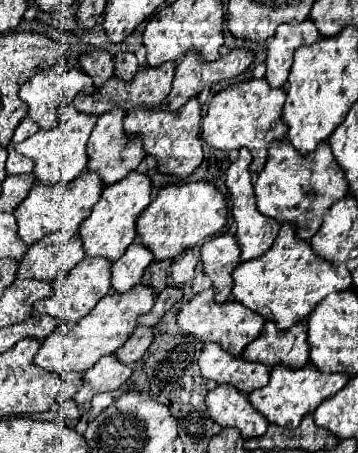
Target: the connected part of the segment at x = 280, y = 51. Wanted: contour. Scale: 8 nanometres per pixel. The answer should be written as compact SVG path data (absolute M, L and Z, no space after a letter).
M302 21L300 25L280 25L276 35L266 43L266 75L270 87L282 89L288 81L294 51L302 45L312 45L320 39L316 25L312 21Z

